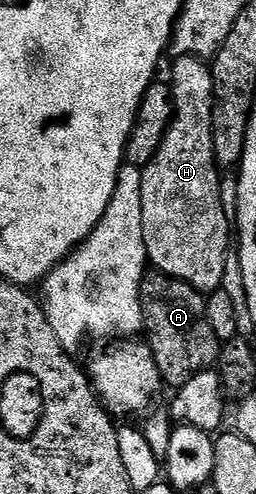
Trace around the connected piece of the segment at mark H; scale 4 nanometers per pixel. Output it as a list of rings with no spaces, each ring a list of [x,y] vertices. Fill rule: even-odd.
[[[179,56],[173,61],[170,68],[168,83],[172,90],[174,99],[174,116],[170,119],[168,130],[164,134],[164,142],[160,142],[160,150],[156,150],[156,158],[148,162],[142,169],[142,185],[140,186],[140,198],[142,199],[142,209],[144,210],[144,246],[146,247],[146,259],[157,271],[163,272],[165,276],[171,276],[177,280],[188,282],[188,286],[195,288],[197,292],[209,294],[219,291],[224,278],[224,266],[226,265],[226,255],[232,251],[232,216],[226,213],[226,204],[222,201],[222,176],[216,154],[212,150],[212,110],[214,109],[214,79],[210,73],[211,65],[205,59],[197,56]]]

